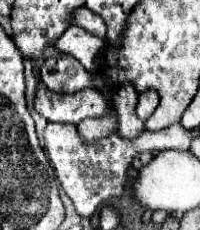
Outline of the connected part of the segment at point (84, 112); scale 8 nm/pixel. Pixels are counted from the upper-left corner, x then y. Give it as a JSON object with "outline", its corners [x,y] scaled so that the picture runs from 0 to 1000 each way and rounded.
{"outline":[[[220,361],[180,378],[180,483],[240,526],[400,535],[410,517],[490,517],[550,491],[540,430],[480,387],[420,387],[370,413],[290,413],[230,387]]]}

